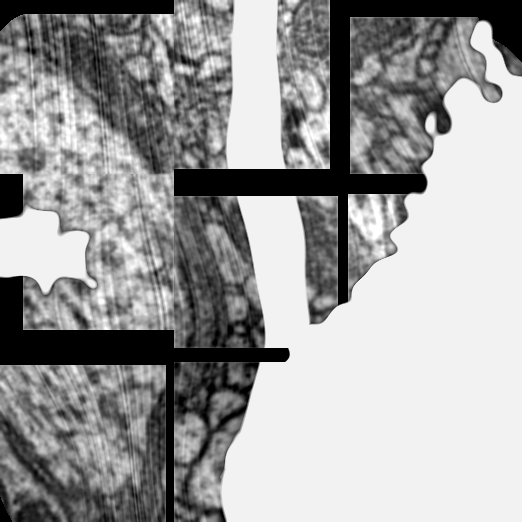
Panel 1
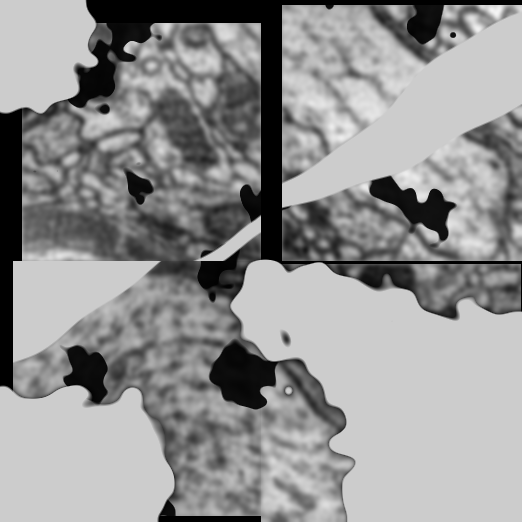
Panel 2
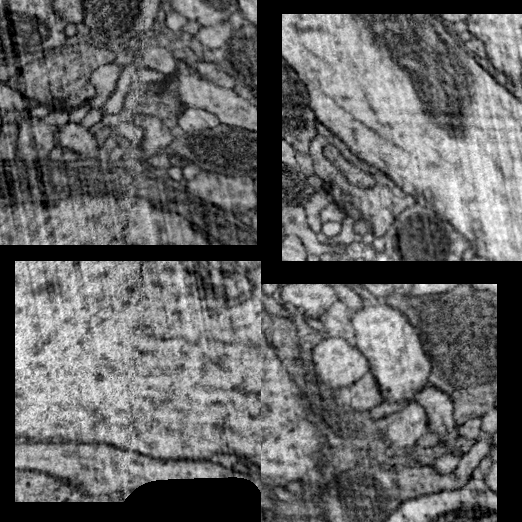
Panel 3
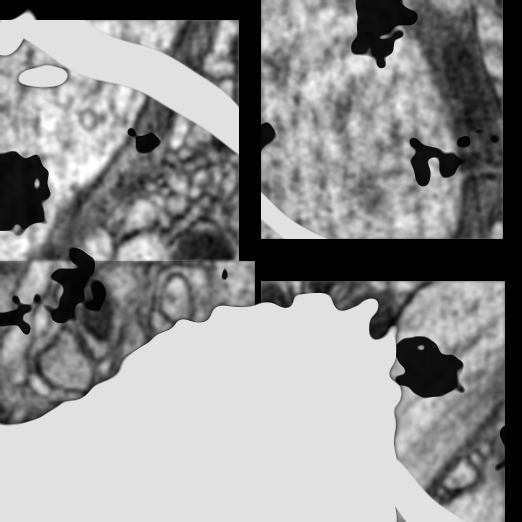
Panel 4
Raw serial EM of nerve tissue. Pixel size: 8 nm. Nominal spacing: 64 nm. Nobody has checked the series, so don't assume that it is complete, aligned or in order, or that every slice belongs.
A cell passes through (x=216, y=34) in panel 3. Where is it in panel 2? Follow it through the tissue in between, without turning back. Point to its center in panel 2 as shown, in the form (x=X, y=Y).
(x=205, y=92)

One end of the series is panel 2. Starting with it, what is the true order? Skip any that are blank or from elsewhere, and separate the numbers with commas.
2, 4, 1, 3

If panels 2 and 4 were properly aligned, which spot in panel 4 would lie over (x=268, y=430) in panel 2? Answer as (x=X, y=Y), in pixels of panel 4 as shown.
(x=48, y=160)

